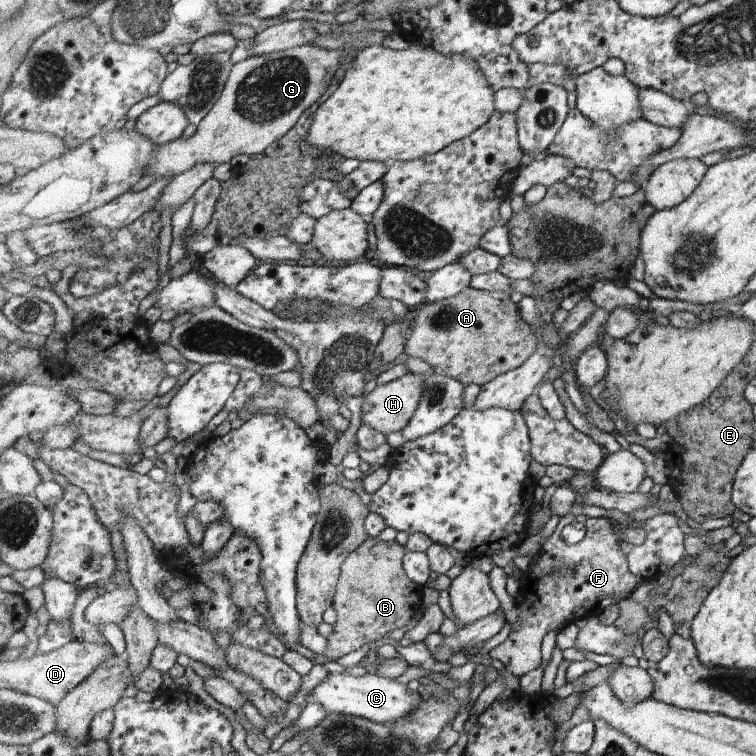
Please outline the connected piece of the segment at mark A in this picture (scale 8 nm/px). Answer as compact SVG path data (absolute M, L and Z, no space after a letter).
M469 286L457 296L426 301L414 311L412 333L405 344L406 354L426 361L434 370L433 374L456 378L466 386L485 386L497 376L523 366L539 348L539 336L521 318L519 306L511 302L509 296L509 292L484 291Z

